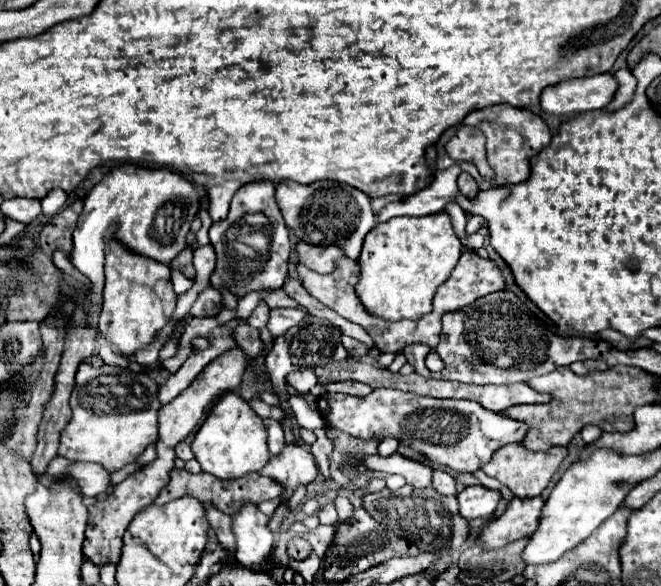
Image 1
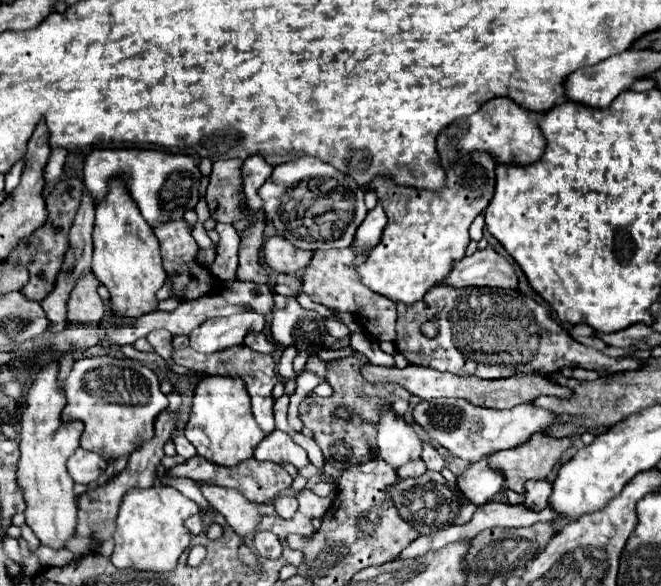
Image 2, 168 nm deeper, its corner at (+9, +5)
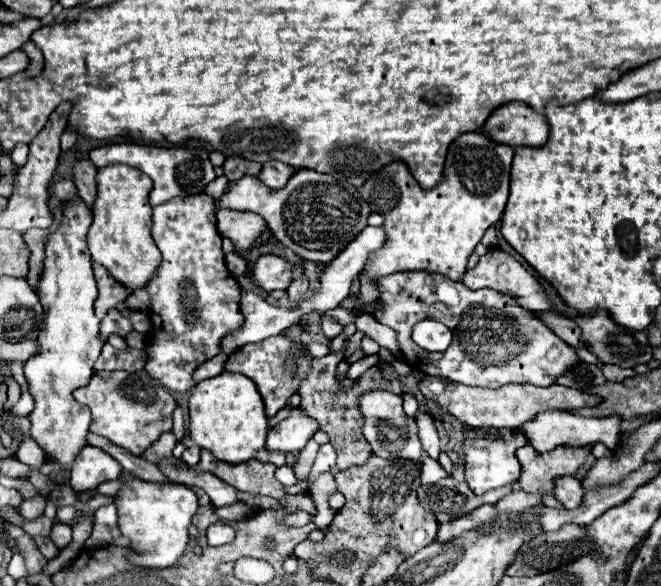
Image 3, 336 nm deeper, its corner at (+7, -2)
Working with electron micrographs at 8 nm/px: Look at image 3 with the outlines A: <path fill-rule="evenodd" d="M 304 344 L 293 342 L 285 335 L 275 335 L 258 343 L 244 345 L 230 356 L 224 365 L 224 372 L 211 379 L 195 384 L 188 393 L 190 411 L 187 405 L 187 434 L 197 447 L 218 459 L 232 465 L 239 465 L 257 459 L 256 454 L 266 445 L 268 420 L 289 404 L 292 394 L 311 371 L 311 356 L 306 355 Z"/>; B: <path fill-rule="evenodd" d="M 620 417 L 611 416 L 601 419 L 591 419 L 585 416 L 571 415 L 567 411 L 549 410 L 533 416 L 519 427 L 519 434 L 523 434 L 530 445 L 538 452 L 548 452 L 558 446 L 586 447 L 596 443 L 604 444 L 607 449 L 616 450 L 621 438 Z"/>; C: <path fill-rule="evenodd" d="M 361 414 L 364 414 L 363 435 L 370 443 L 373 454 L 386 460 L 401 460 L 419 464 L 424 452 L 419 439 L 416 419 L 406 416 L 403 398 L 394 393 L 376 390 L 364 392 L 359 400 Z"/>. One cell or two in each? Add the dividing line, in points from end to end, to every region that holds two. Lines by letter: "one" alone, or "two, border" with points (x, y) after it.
A: two, border (224, 372), (240, 372), (255, 385), (263, 403), (265, 416), (268, 419)
B: one
C: one

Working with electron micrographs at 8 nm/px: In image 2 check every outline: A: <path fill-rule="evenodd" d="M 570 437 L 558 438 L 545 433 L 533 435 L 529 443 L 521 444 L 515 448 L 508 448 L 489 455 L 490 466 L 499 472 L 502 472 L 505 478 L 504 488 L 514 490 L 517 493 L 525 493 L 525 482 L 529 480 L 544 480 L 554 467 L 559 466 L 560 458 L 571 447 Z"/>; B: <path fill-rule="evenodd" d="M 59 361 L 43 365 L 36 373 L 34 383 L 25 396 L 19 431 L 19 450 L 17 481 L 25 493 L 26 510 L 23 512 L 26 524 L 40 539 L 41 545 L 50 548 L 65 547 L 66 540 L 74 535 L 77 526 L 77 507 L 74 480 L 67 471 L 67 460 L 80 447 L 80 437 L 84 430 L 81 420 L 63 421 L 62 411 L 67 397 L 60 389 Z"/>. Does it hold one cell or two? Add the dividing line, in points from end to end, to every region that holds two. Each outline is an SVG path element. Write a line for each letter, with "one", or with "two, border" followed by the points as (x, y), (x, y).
A: one
B: one

